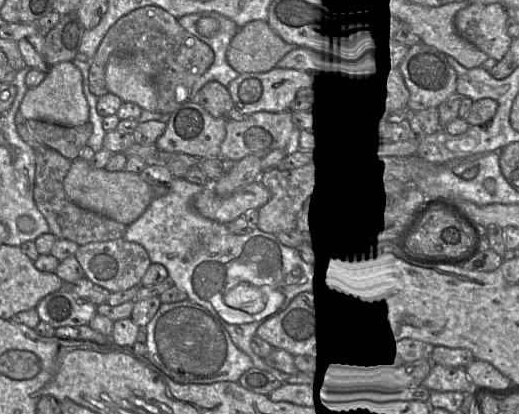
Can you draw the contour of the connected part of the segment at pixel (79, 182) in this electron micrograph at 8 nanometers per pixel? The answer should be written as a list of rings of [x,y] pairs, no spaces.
[[[80,158],[72,161],[64,179],[67,196],[80,207],[113,219],[125,225],[136,221],[157,197],[153,188],[139,174],[127,171],[96,169]]]

